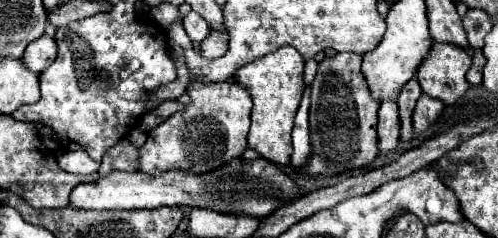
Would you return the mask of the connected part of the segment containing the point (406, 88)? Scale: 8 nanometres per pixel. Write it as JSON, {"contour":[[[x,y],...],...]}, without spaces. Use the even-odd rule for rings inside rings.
{"contour":[[[413,75],[407,85],[403,85],[399,93],[399,111],[401,111],[401,141],[409,141],[413,137],[413,125],[411,125],[411,113],[415,107],[415,101],[421,97],[421,87],[417,83],[417,75]]]}

